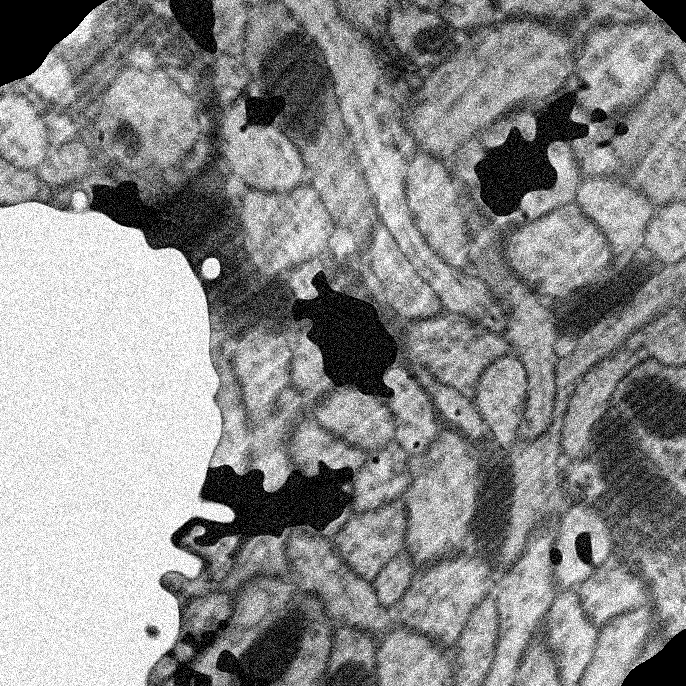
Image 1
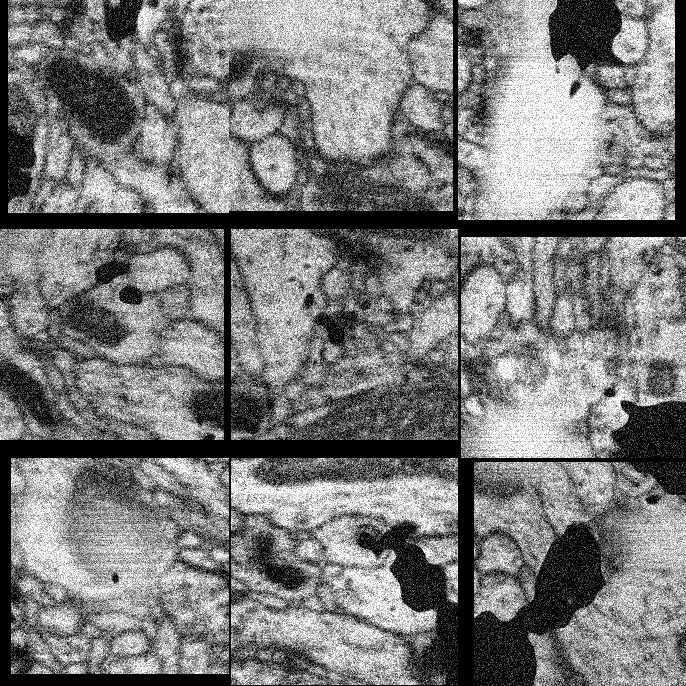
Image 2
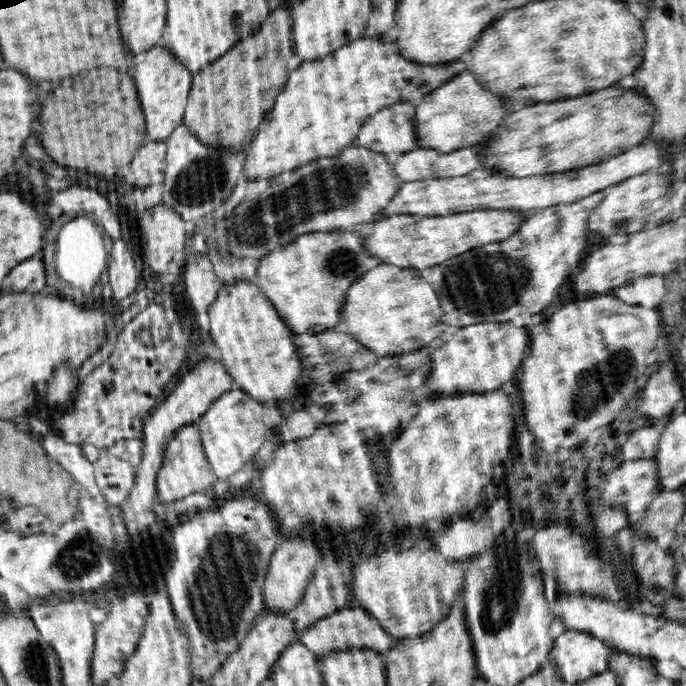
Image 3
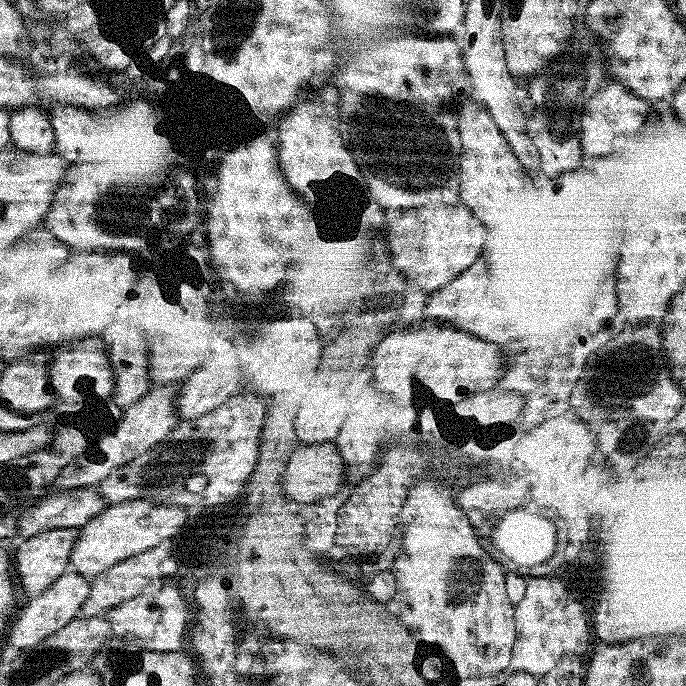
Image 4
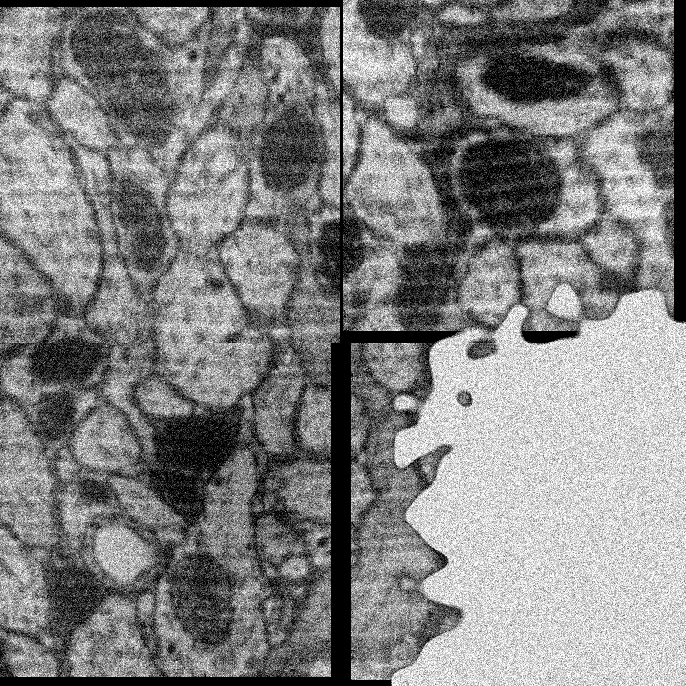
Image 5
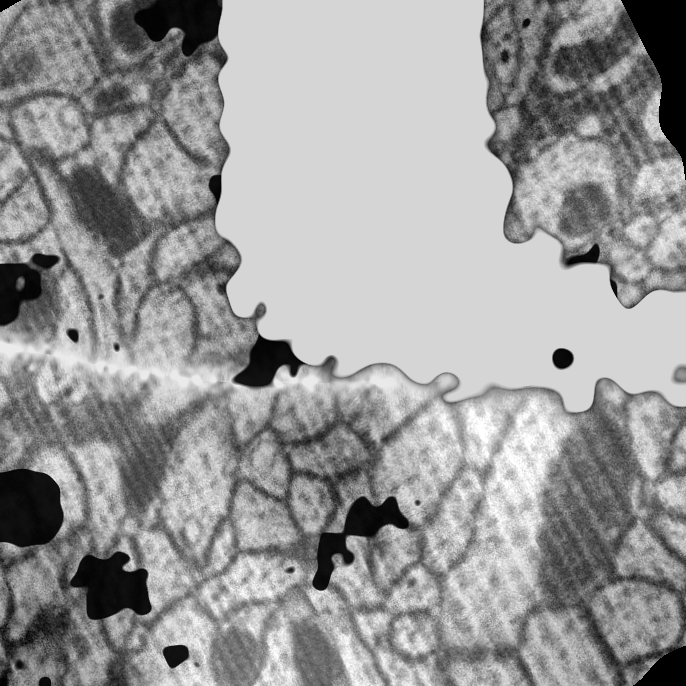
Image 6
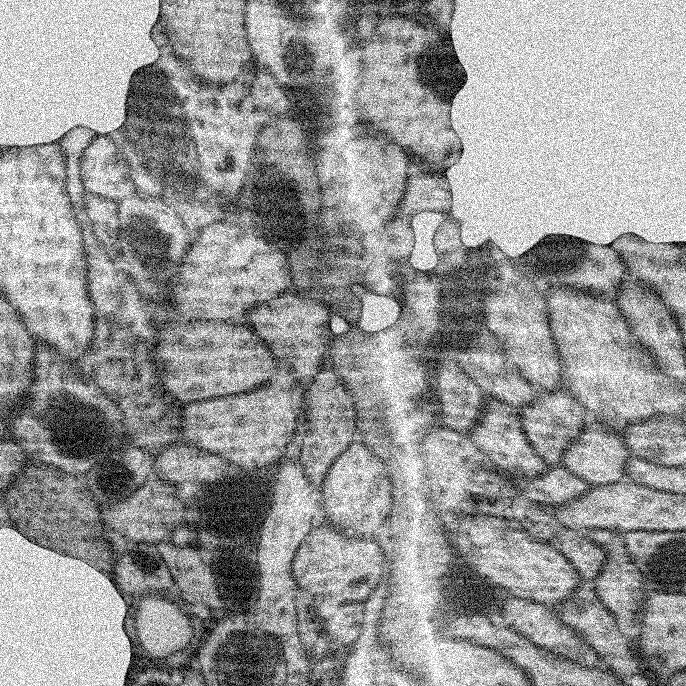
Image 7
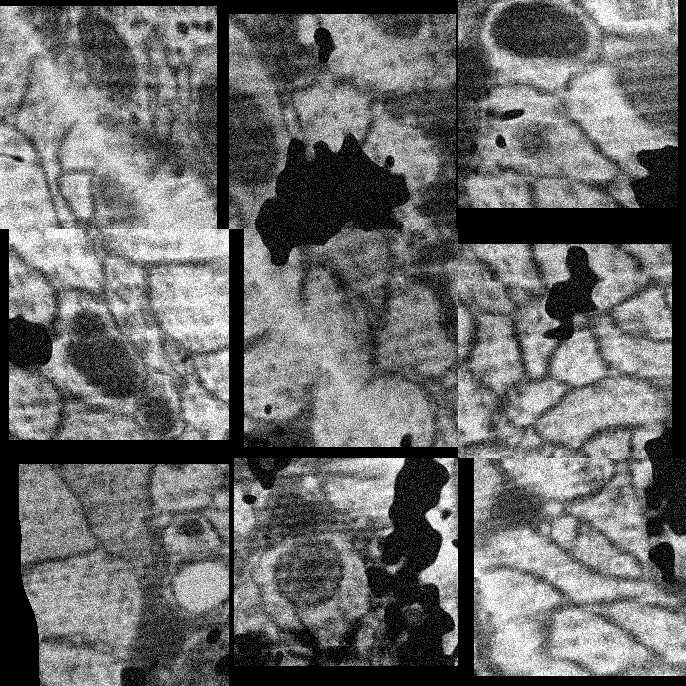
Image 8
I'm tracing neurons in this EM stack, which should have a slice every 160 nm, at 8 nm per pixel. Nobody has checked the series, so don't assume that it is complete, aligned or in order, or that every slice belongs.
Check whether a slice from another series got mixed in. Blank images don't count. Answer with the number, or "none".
2

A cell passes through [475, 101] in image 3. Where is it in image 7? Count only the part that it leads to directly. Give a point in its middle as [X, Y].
[105, 169]

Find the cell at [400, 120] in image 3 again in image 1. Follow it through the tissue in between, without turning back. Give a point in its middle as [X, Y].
[465, 10]

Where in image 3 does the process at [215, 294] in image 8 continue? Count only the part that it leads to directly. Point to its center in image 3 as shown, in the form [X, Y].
[304, 279]

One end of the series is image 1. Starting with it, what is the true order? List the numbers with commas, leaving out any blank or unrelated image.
1, 6, 8, 7, 5, 4, 3

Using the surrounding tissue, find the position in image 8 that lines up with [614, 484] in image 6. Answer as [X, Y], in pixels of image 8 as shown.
[654, 54]

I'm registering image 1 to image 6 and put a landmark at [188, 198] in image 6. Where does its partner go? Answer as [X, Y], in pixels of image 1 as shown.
[498, 277]

